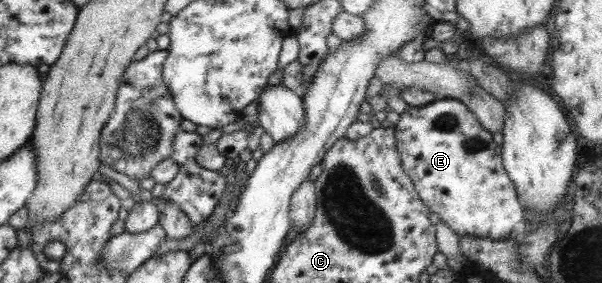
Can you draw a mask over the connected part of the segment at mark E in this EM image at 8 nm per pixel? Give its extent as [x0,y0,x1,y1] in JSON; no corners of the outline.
[394,97,527,241]

